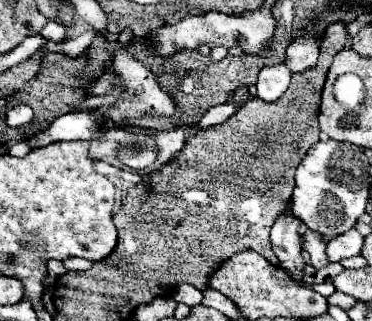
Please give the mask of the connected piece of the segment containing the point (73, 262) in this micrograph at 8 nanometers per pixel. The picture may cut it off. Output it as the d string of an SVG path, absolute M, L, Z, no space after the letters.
M68 257L62 261L66 269L72 269L72 271L82 271L82 269L88 269L92 265L92 261L88 259L80 259L80 257Z

